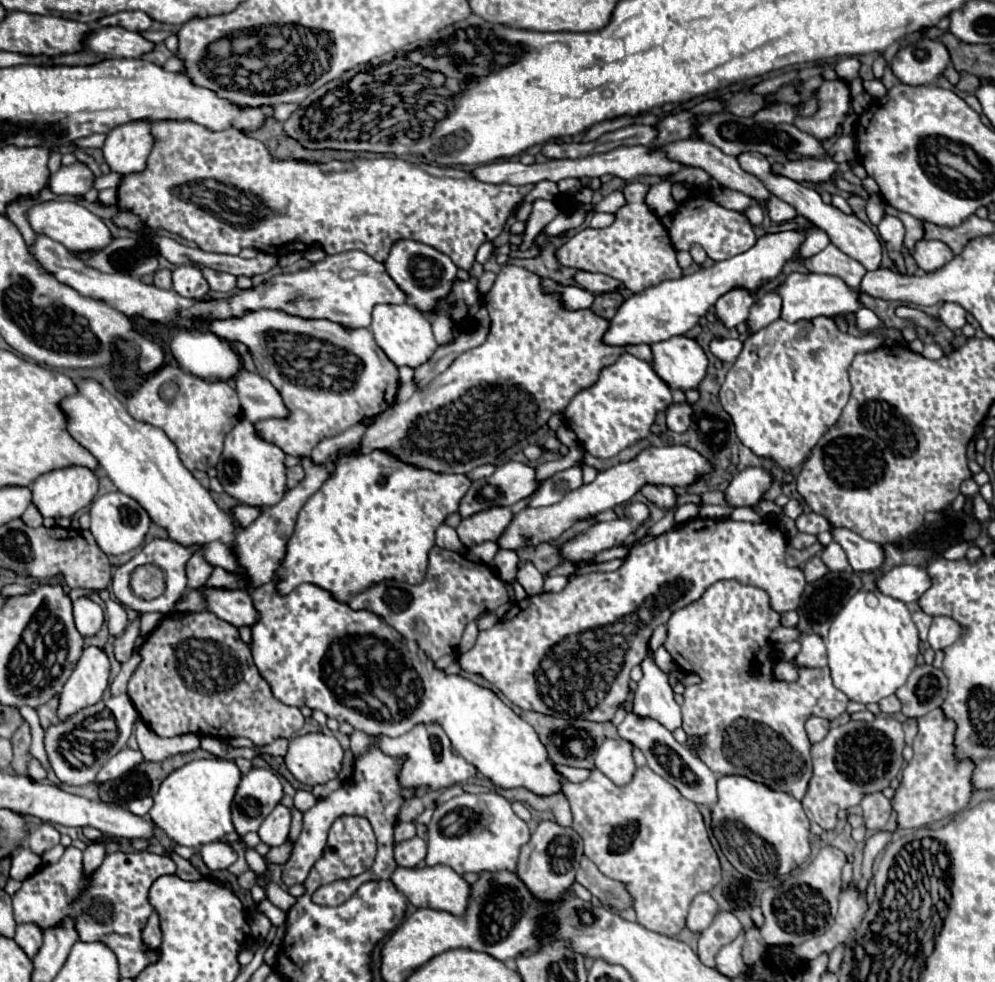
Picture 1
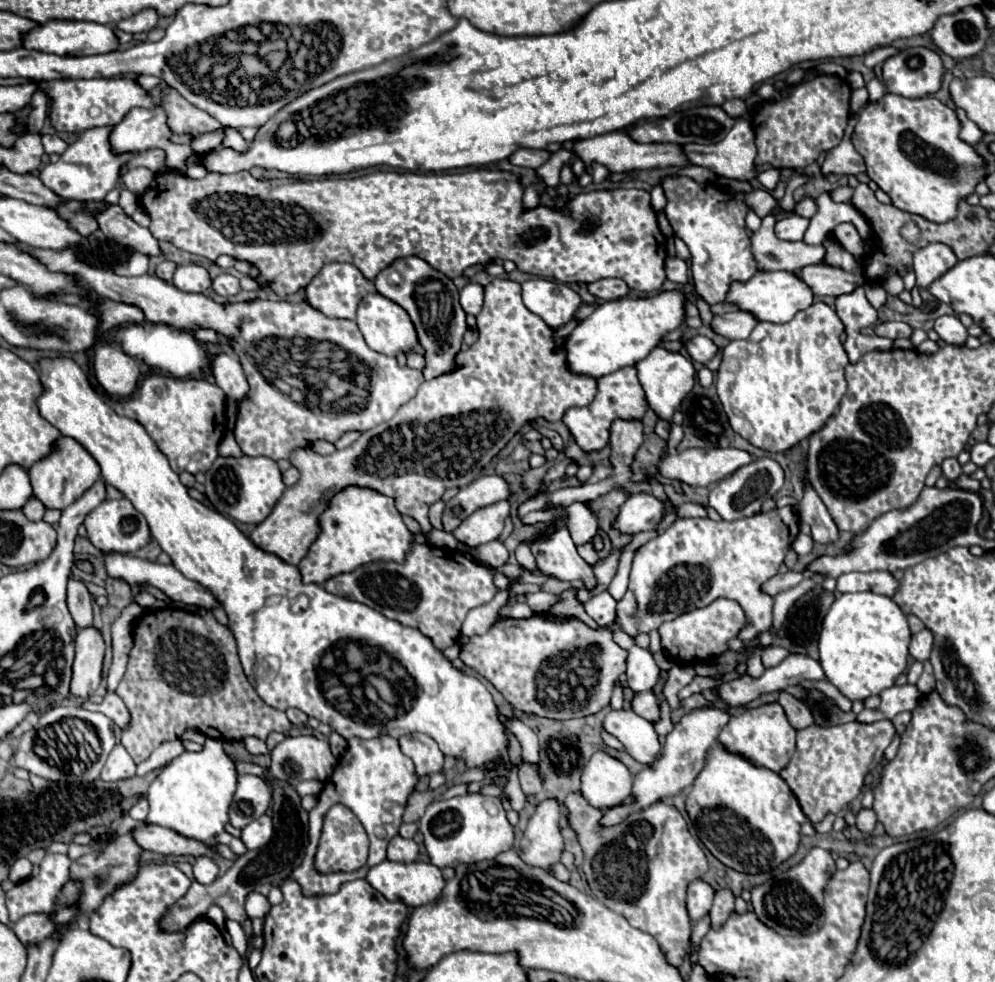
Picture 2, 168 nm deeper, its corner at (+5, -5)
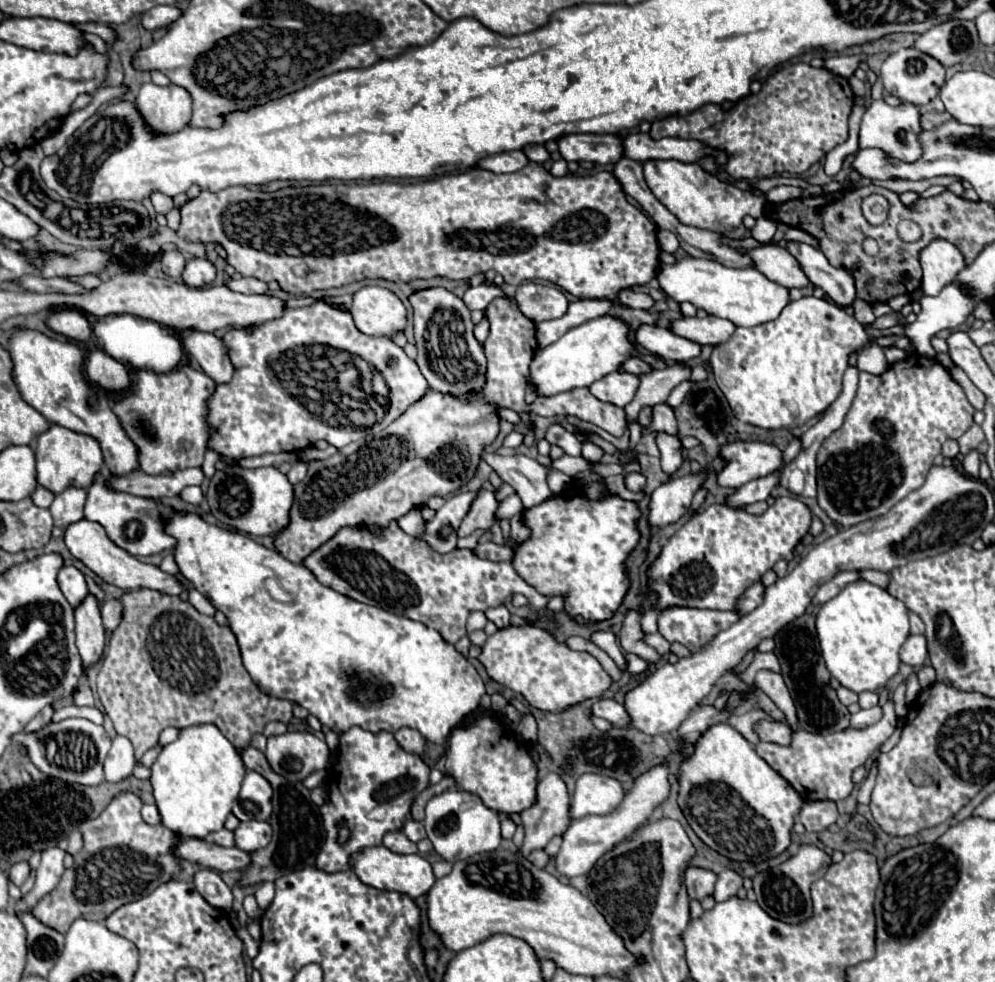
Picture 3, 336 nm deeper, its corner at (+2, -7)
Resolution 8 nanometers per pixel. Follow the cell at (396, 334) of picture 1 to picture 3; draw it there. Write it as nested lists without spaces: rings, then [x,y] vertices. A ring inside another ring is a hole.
[[[367,285],[353,293],[351,315],[361,333],[371,337],[391,337],[407,323],[401,299],[379,285]]]

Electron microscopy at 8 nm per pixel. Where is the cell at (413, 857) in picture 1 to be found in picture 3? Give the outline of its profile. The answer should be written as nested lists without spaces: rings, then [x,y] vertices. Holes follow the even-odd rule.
[[[391,831],[383,837],[383,843],[387,849],[395,851],[395,853],[417,853],[417,845],[413,841],[409,841],[401,831]]]

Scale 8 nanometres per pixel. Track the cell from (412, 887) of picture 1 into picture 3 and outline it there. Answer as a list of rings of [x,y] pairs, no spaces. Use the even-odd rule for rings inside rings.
[[[379,845],[379,847],[367,847],[361,849],[357,853],[353,853],[349,857],[349,865],[351,869],[357,873],[357,877],[365,883],[371,885],[375,889],[387,889],[387,891],[399,891],[405,893],[413,899],[425,895],[431,885],[435,883],[435,875],[431,871],[431,865],[427,859],[419,857],[419,855],[401,855],[401,853],[393,853],[387,847]]]

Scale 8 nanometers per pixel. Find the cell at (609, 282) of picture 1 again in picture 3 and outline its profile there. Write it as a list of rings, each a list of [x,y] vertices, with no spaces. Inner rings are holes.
[[[627,289],[619,293],[619,299],[621,299],[623,305],[627,305],[631,309],[651,309],[653,303],[655,303],[649,295],[635,293],[635,291],[627,291]]]

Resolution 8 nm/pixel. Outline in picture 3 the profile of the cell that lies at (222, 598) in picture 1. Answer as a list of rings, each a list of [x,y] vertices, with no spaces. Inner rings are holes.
[[[79,519],[71,525],[67,525],[63,529],[63,541],[67,545],[67,549],[71,551],[71,555],[79,561],[83,561],[95,575],[99,575],[105,583],[117,585],[121,589],[139,589],[139,587],[147,587],[147,589],[157,589],[169,595],[181,595],[181,591],[185,589],[185,585],[181,585],[179,581],[175,581],[173,575],[163,573],[159,567],[155,565],[147,565],[137,561],[135,557],[131,557],[127,551],[119,549],[105,533],[105,529],[95,523],[95,521],[87,521],[87,519]]]

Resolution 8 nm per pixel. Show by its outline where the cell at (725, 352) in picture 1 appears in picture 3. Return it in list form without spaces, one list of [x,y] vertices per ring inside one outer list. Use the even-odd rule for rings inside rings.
[[[655,325],[637,327],[633,337],[639,347],[643,347],[645,351],[649,351],[661,359],[667,359],[667,361],[683,363],[683,361],[689,361],[689,359],[701,355],[701,345],[697,345],[689,339],[677,337],[669,329],[661,329]]]

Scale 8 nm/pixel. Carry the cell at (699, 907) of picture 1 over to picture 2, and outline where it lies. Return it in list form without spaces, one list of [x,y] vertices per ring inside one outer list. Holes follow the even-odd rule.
[[[698,879],[698,881],[690,883],[686,907],[688,907],[688,915],[690,915],[692,923],[698,923],[704,915],[708,915],[708,911],[712,907],[712,899],[714,899],[714,889],[706,881]]]

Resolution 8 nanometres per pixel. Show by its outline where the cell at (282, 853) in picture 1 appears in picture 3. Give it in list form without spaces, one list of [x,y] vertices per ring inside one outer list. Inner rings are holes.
[[[247,747],[241,753],[241,757],[243,757],[245,767],[267,777],[267,781],[271,783],[271,787],[275,791],[273,793],[273,815],[269,819],[269,825],[273,827],[273,839],[265,849],[251,853],[253,863],[247,871],[241,873],[241,885],[257,885],[263,881],[275,881],[281,875],[287,875],[291,871],[313,865],[313,861],[315,861],[315,857],[317,857],[317,853],[319,853],[319,849],[327,837],[327,831],[323,827],[319,807],[309,797],[309,789],[299,781],[289,783],[285,777],[279,777],[267,765],[267,757],[263,755],[263,751],[259,751],[255,747]]]

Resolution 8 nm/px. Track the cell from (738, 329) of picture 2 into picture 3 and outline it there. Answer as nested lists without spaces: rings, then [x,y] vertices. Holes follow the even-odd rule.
[[[707,315],[705,319],[699,317],[681,317],[671,321],[669,325],[671,333],[695,341],[699,345],[721,345],[725,343],[731,333],[735,331],[735,325],[727,319],[715,317],[715,315]]]

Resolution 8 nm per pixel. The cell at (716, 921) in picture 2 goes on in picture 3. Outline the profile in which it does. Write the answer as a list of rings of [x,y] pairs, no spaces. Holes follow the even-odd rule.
[[[723,869],[715,883],[715,891],[713,891],[715,901],[725,901],[725,899],[733,897],[741,885],[743,885],[743,877],[737,871]]]

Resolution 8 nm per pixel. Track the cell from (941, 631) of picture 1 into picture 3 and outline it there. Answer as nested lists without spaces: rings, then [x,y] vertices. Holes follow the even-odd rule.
[[[909,635],[899,651],[901,663],[907,663],[911,667],[921,667],[927,657],[927,639],[925,635]]]

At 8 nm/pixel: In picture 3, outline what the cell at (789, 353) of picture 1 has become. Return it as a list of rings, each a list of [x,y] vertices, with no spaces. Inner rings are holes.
[[[801,297],[789,301],[775,321],[767,321],[749,329],[737,327],[727,343],[713,347],[711,365],[715,381],[727,397],[737,419],[763,429],[791,429],[805,425],[811,417],[825,411],[837,399],[851,353],[857,353],[857,363],[861,363],[861,369],[869,369],[871,357],[877,357],[877,375],[883,375],[889,369],[883,347],[875,347],[871,337],[865,333],[865,327],[855,317],[847,315],[825,299]]]

